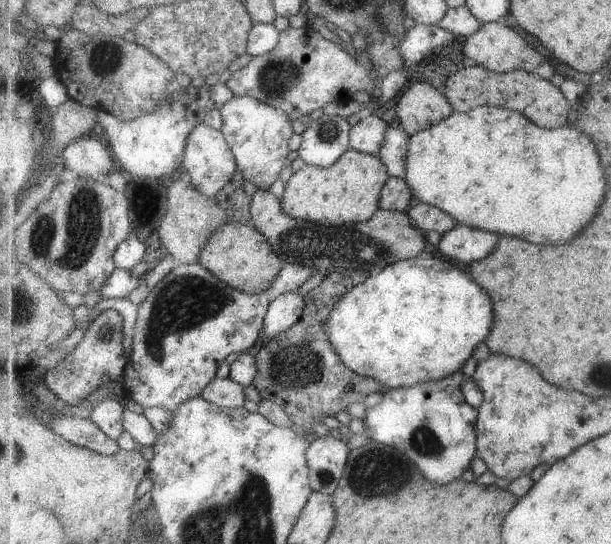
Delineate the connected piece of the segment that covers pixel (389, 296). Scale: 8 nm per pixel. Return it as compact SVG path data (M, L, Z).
M421 255L372 272L371 277L335 305L327 321L327 331L336 353L349 369L392 389L441 381L455 375L467 365L477 345L487 339L491 323L491 299L487 291L471 279L468 270L463 271L445 259Z

